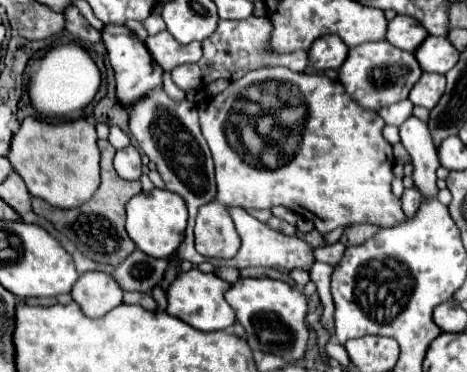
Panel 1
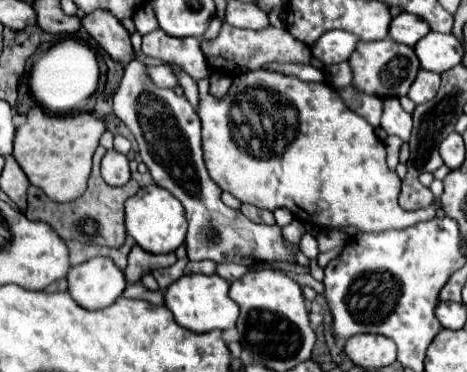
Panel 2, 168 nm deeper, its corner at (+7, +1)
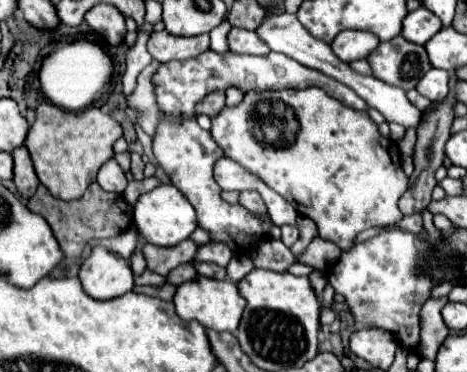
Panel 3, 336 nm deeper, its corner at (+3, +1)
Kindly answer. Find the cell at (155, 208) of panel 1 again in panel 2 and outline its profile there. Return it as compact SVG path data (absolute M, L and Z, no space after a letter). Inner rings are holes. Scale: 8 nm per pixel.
M151 184L139 188L139 192L125 202L125 230L145 252L167 254L183 244L187 232L187 220L183 216L181 202L165 188Z

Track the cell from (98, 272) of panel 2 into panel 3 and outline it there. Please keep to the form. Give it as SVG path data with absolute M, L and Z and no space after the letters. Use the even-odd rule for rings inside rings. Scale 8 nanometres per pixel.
M95 246L91 256L83 260L79 280L83 290L97 300L111 300L133 288L133 272L127 260L103 246Z

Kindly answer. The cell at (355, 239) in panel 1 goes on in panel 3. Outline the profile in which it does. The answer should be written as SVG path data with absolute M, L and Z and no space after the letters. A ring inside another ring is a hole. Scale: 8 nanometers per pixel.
M315 238L307 246L307 250L297 256L297 262L307 264L307 266L317 268L317 270L327 270L329 264L337 262L337 256L341 256L341 250L337 248L337 244L327 242L323 238Z

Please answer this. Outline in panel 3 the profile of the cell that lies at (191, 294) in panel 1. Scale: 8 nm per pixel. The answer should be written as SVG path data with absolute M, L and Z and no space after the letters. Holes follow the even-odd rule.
M197 278L181 284L175 294L175 308L183 320L197 320L205 328L213 328L217 332L235 332L245 308L245 298L239 294L237 284L231 280L213 280L213 278Z

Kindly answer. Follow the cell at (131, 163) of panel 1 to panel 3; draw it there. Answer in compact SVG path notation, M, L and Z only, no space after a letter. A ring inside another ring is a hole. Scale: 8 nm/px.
M111 158L109 162L105 162L97 174L97 182L105 192L115 192L121 194L127 186L127 178L125 172L121 170L121 166L115 162L115 158Z

